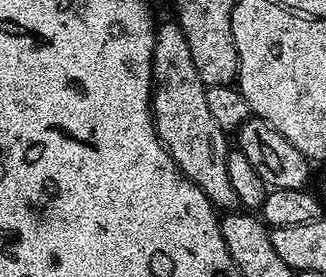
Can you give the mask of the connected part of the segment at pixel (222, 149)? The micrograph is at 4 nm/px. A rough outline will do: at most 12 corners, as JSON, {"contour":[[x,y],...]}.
{"contour":[[175,22],[156,24],[152,125],[220,210],[240,208],[229,137]]}

